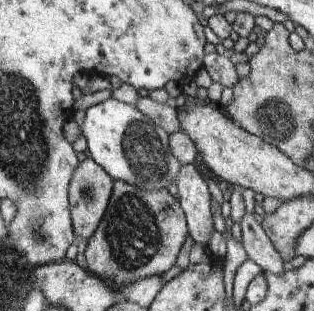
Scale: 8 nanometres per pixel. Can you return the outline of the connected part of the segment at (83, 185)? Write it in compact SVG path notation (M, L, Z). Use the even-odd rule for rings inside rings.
M87 157L74 170L70 186L74 227L78 235L90 239L94 235L112 197L113 176L92 158Z

